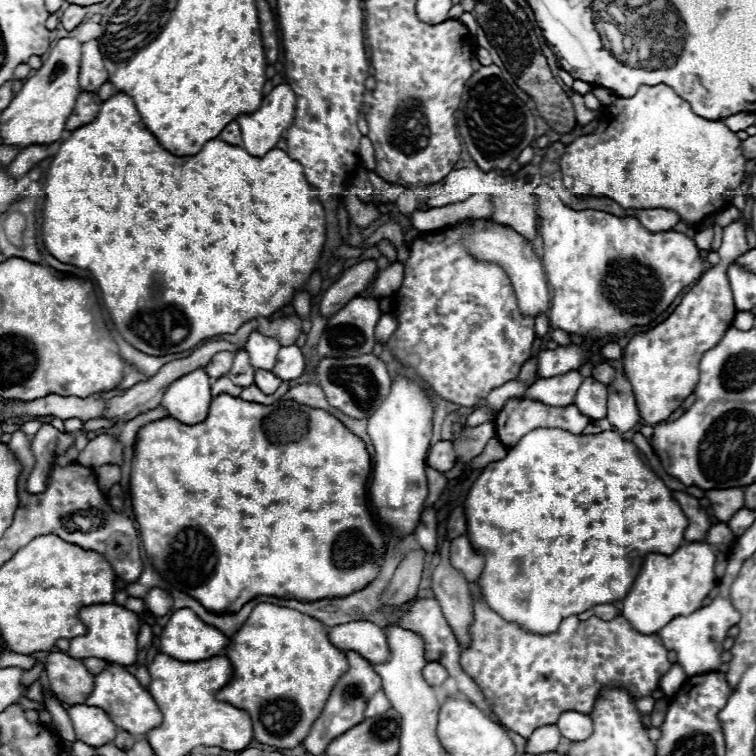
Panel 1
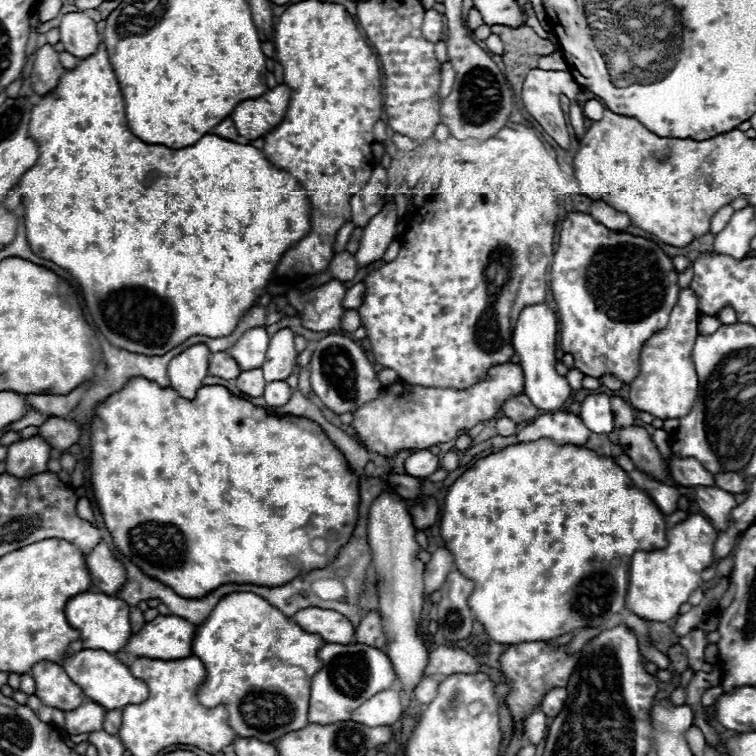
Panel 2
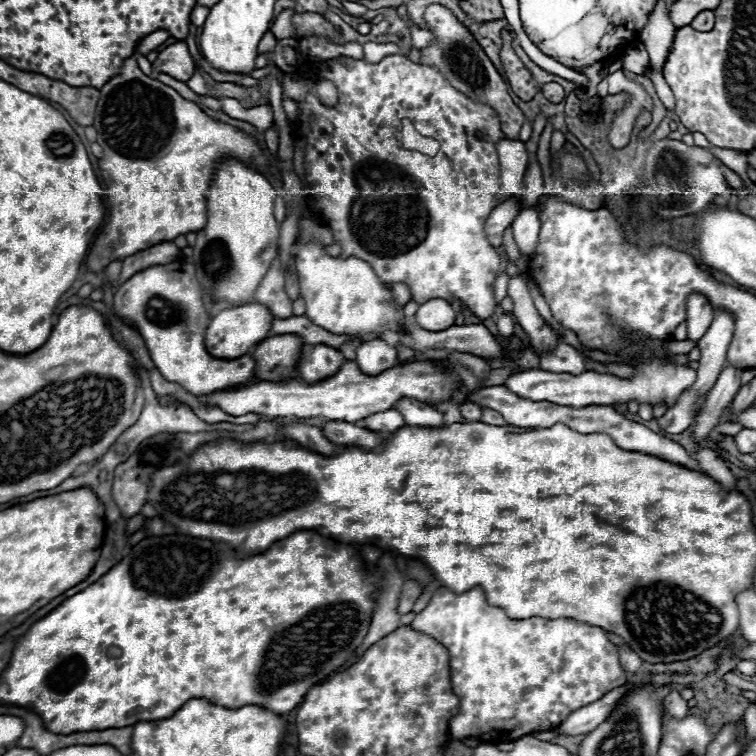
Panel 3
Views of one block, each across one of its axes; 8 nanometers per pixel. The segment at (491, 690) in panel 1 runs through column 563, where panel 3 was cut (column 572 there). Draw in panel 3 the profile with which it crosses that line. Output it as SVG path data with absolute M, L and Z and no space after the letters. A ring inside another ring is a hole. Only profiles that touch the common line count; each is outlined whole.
M442 586L434 592L428 606L414 618L412 628L436 638L450 652L452 690L460 698L462 710L450 720L450 734L454 740L478 738L482 742L492 740L490 744L498 744L518 740L520 736L538 730L554 730L578 708L588 706L612 688L626 684L626 674L618 662L618 646L608 640L602 628L578 624L574 620L550 620L538 616L512 620L504 610L486 602L480 586L462 594L454 594Z

